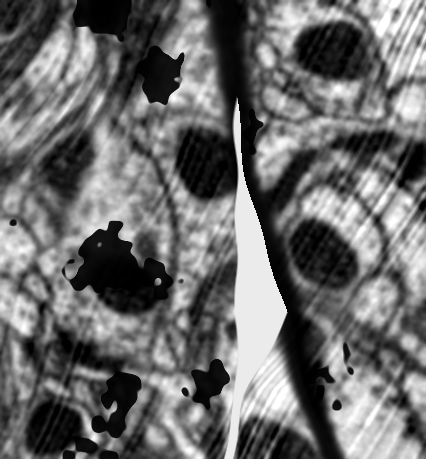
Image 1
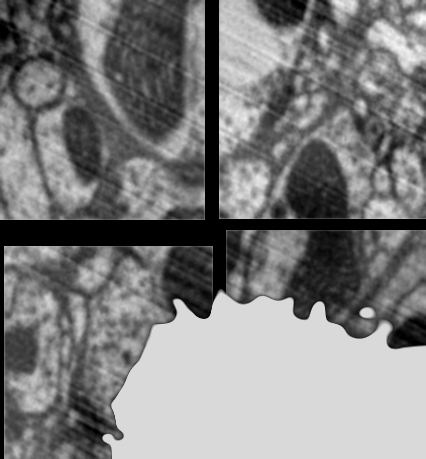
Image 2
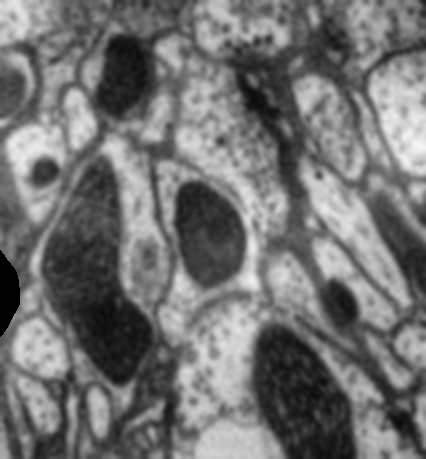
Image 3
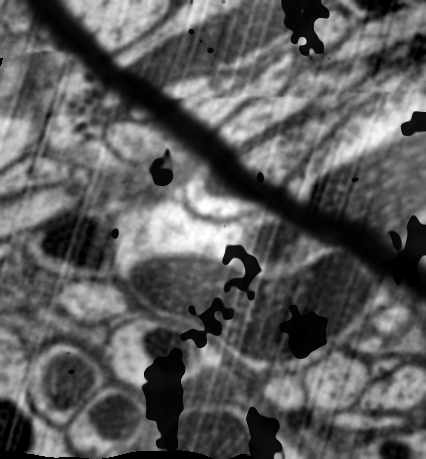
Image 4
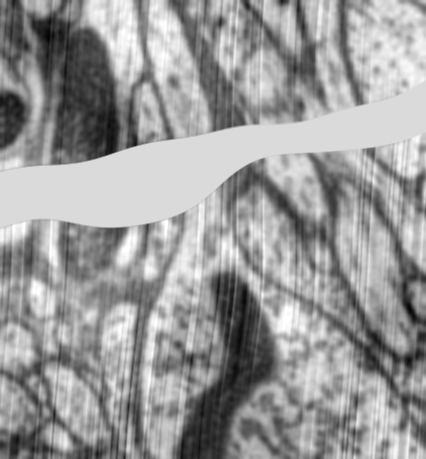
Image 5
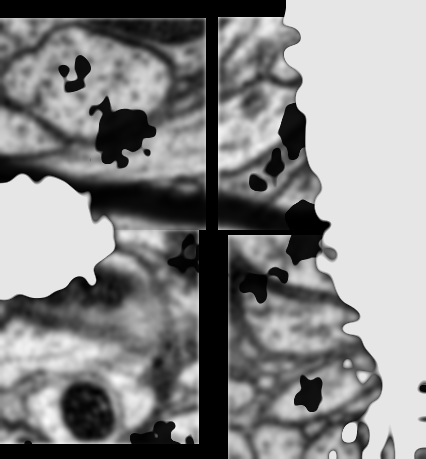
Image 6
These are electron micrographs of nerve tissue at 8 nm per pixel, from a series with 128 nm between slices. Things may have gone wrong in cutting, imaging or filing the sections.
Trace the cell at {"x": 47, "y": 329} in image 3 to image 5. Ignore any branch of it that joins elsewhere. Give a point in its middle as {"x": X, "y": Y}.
{"x": 14, "y": 352}

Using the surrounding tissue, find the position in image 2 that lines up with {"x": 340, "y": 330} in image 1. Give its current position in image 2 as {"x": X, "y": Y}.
{"x": 98, "y": 54}

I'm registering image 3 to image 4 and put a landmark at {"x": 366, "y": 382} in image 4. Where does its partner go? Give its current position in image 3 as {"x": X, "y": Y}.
{"x": 42, "y": 384}

